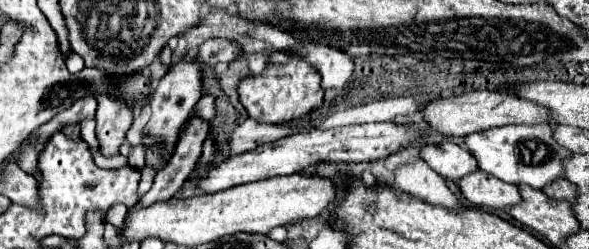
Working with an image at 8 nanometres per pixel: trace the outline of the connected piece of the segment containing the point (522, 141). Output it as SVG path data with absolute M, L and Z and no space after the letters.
M505 125L481 133L471 133L465 137L465 147L475 155L481 171L495 175L505 183L529 185L533 189L543 189L545 185L563 179L563 161L573 155L569 149L553 141L551 125Z

